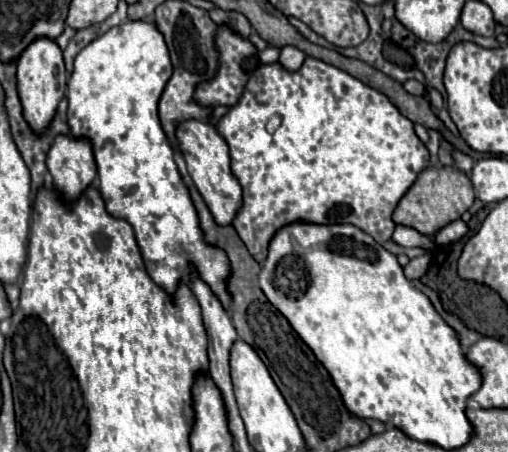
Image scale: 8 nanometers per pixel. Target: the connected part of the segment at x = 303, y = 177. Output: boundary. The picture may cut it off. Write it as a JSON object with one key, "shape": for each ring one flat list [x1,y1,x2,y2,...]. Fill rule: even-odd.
{"shape":[[305,59,303,67,299,71,295,71,295,73,285,71,279,63,259,65,251,73,239,103,235,107,231,107,227,115,223,115,223,119,217,123,217,129,219,129,219,133,223,135,223,139,227,141,229,149,231,149,231,171,239,179,241,187,243,187,243,209,235,217,233,227,239,233,241,241,247,245,249,253,259,263,263,263,265,257,267,257,267,245,269,245,269,239,273,237,273,233,279,227,283,227,287,223,293,223,297,219,303,219,303,221,309,221,309,223,323,223,323,225,351,223,351,225,357,225,361,231,369,233,379,243,389,241,393,231,395,231,395,223,391,219,393,209,397,207,401,197,407,193,407,189,415,183,417,175,423,169,429,167,429,151,419,141,419,137,413,133,413,123,407,117,403,117,399,113,399,109,395,109,395,105,383,93,379,93,377,89,371,89,369,85,363,85,361,81,351,77,349,73,345,73,345,71,341,71,341,69,333,67,333,65,327,65,323,61,317,61,317,59]]}

